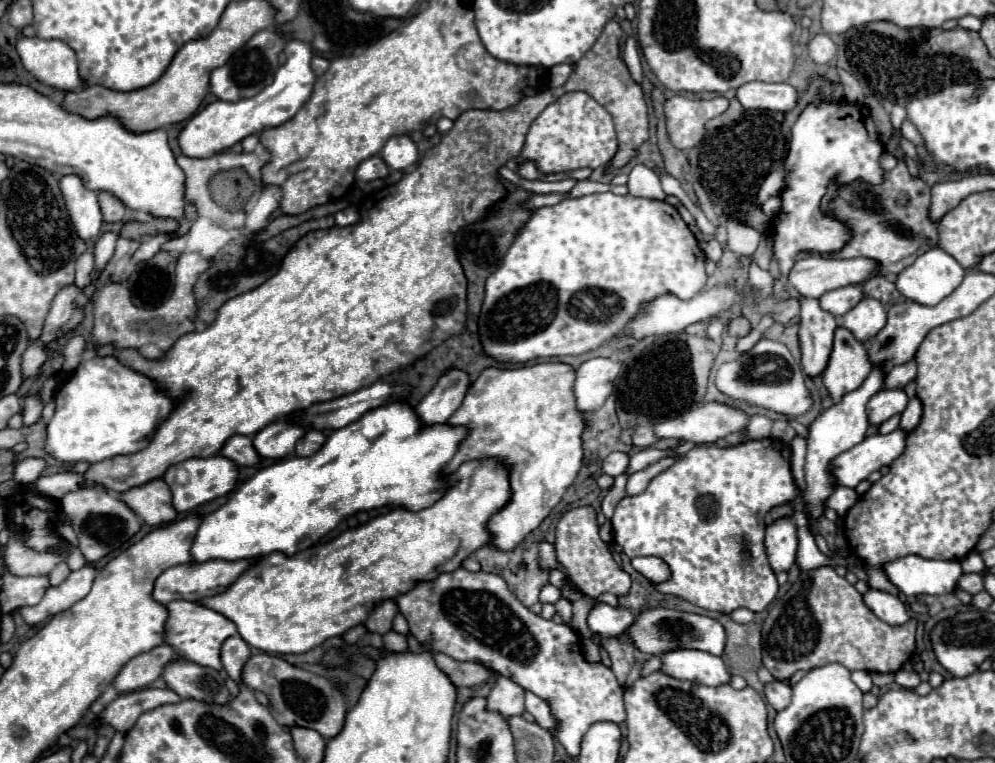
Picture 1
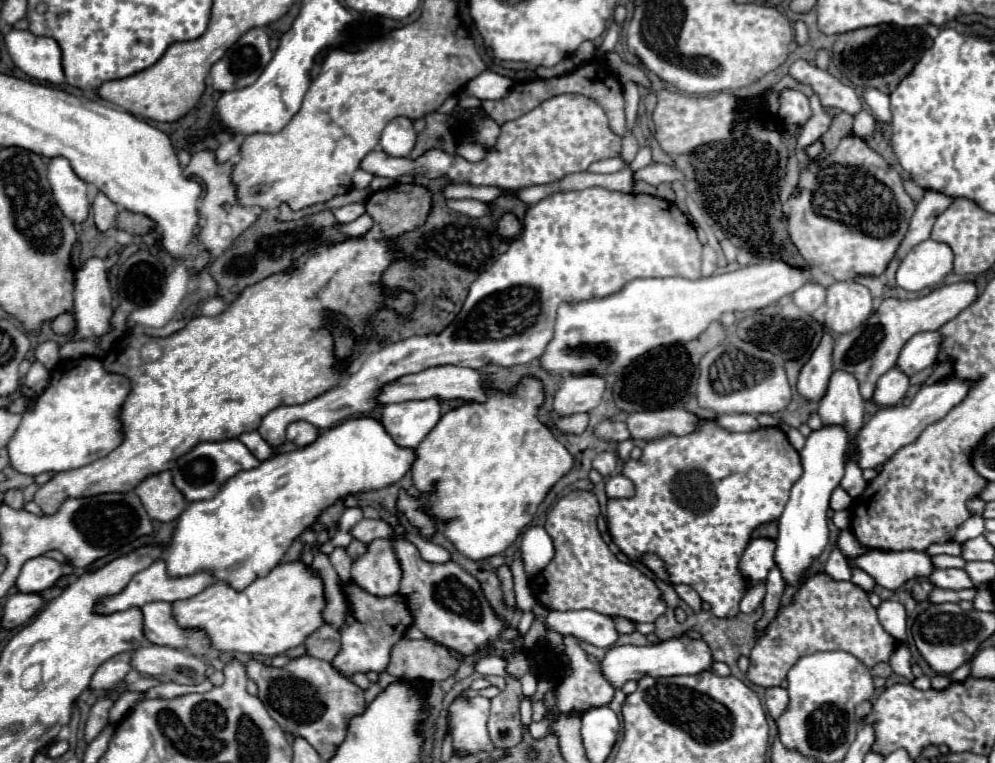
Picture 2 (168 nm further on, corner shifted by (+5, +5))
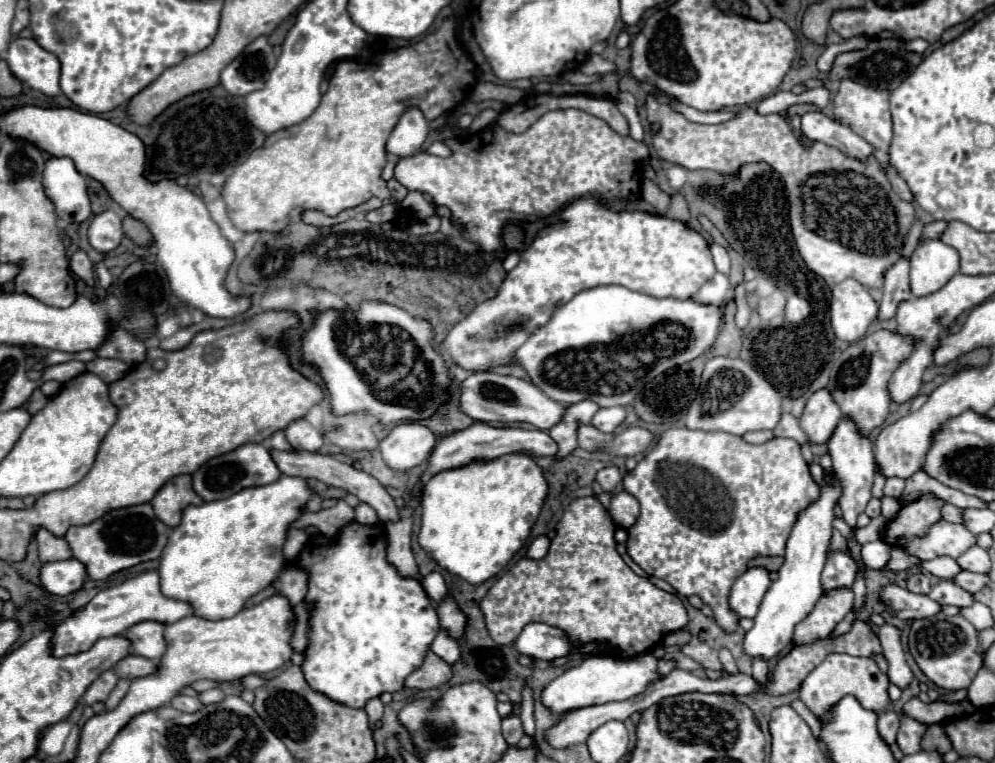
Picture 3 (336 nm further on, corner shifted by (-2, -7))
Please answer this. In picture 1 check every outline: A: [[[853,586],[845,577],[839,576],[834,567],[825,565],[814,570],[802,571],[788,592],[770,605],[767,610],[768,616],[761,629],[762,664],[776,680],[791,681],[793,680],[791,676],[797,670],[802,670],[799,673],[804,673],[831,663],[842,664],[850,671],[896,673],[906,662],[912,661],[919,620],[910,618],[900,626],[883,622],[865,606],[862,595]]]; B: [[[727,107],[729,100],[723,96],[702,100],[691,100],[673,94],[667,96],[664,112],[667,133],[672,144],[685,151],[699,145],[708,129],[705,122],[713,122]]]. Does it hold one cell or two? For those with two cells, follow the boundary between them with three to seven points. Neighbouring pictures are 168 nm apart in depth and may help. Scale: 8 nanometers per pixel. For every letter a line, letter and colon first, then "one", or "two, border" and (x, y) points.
A: one
B: one

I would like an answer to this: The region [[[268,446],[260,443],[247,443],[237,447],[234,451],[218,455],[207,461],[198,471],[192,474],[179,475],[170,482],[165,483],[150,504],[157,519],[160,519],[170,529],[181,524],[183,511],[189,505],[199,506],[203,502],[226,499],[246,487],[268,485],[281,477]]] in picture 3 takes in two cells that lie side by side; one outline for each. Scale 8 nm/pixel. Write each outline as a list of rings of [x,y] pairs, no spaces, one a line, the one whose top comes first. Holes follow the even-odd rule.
[[[247,443],[237,447],[234,451],[218,455],[207,461],[198,471],[190,474],[192,489],[204,502],[226,499],[246,487],[268,485],[281,477],[268,446],[260,443]]]
[[[186,474],[165,483],[151,499],[150,504],[157,519],[172,529],[181,524],[185,508],[189,505],[199,506],[203,502],[192,489],[190,474]]]

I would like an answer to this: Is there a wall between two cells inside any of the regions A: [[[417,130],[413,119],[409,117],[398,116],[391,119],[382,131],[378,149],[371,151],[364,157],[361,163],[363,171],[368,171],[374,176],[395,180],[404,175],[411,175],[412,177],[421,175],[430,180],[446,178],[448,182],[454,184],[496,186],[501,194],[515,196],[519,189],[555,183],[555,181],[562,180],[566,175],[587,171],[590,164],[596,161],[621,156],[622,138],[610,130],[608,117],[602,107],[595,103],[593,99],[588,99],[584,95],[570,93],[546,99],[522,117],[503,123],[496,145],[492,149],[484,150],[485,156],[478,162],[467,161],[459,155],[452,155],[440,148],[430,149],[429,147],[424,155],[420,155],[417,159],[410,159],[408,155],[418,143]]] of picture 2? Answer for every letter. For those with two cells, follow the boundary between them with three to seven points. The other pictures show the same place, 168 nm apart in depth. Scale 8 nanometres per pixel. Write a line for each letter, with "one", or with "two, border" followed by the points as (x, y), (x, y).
A: two, border (378, 149), (380, 148), (394, 156), (407, 156)

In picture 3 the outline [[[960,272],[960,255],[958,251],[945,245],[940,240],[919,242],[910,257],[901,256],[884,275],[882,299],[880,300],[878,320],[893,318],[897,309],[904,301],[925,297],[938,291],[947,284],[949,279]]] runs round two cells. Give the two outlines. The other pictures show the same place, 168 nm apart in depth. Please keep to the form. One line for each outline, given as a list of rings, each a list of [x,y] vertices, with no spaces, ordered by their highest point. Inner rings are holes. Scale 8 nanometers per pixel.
[[[940,240],[919,242],[910,256],[910,290],[914,298],[938,291],[960,272],[958,251]]]
[[[901,256],[884,275],[878,320],[893,318],[904,301],[911,301],[910,290],[910,257]]]

